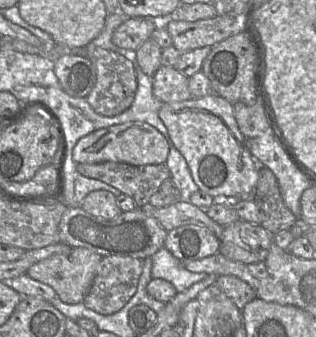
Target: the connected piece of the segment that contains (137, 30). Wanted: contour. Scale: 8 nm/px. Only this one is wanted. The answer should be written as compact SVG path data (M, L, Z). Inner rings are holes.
M125 17L123 23L113 32L112 42L116 46L129 50L137 50L156 29L150 18Z

